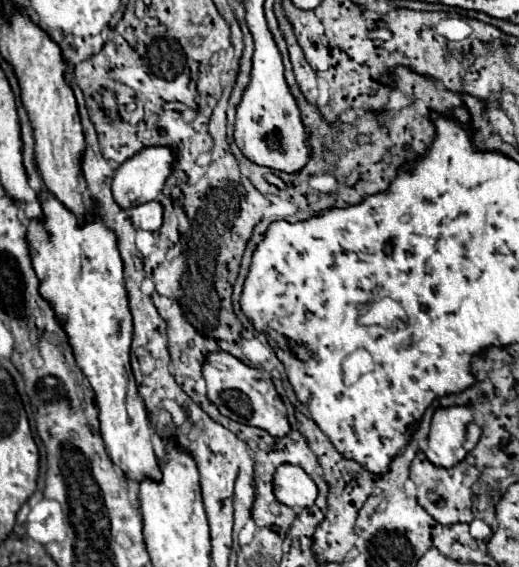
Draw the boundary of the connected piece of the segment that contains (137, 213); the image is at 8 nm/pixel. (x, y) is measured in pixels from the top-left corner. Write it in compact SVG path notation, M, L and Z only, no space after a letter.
M150 201L150 203L130 209L130 219L136 229L156 231L162 225L162 213L164 213L162 205L158 201Z

